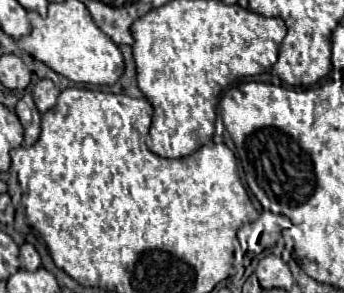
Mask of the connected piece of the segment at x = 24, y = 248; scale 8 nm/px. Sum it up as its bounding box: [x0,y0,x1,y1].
[19,243,41,271]

